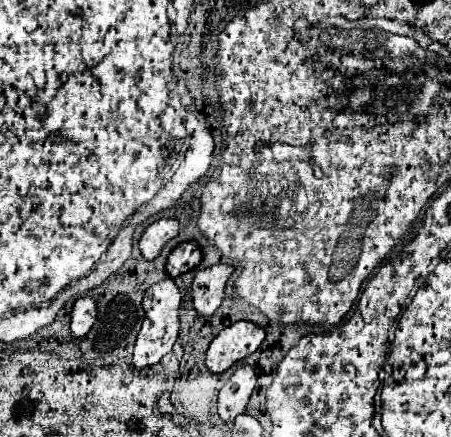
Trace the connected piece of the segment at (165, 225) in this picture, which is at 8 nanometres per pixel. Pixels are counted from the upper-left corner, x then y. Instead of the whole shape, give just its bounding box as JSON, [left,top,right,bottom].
[139,218,179,260]

